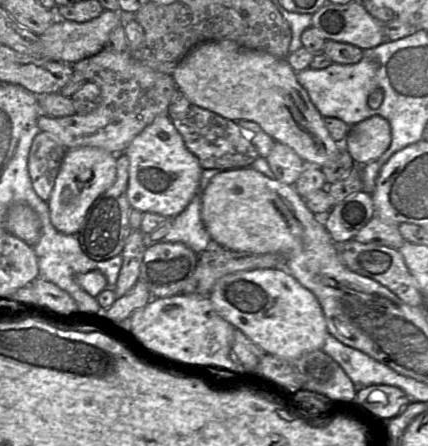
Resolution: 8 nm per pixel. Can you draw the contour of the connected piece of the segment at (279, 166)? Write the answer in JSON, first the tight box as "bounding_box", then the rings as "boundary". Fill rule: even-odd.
{"bounding_box":[266,142,304,186],"boundary":[[[275,142],[266,161],[276,180],[293,186],[304,170],[303,159],[289,146]]]}

